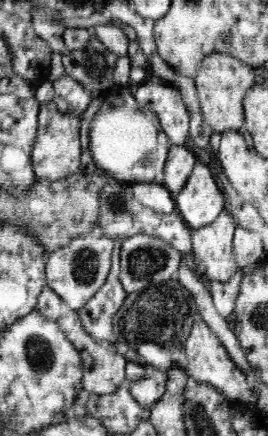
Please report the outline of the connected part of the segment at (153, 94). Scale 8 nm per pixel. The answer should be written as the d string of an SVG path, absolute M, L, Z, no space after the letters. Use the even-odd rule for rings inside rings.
M147 78L138 86L136 101L157 113L159 124L171 145L183 145L190 130L190 114L181 93L170 83L159 85L157 78Z

